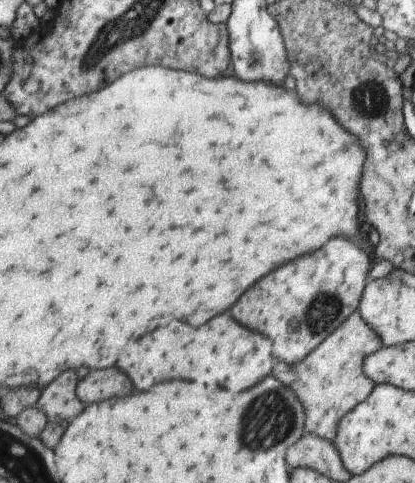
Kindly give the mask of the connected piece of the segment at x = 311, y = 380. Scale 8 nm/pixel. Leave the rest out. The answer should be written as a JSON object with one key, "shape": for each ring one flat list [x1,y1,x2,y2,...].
{"shape":[[357,312,346,318,324,338,306,358,297,364,278,361,272,373,298,396,306,412,306,431,331,440,337,432,337,421,355,405,364,401,375,383,363,371,367,355,382,347,379,335]]}

